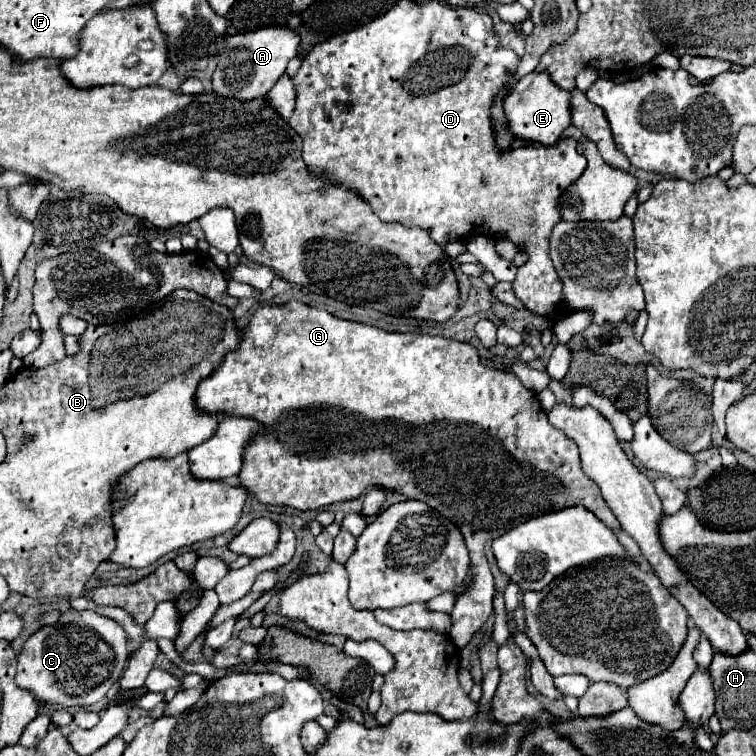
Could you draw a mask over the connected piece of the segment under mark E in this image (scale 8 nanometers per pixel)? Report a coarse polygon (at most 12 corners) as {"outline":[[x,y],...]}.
{"outline":[[525,75],[503,105],[513,137],[555,145],[571,125],[567,91]]}

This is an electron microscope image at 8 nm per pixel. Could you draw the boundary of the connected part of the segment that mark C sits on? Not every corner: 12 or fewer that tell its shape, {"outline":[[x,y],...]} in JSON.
{"outline":[[65,611],[27,639],[17,685],[63,709],[105,697],[127,633]]}

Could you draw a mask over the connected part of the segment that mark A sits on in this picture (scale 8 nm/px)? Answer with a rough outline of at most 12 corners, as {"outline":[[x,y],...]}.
{"outline":[[267,27],[227,39],[213,73],[219,97],[263,97],[299,51]]}

